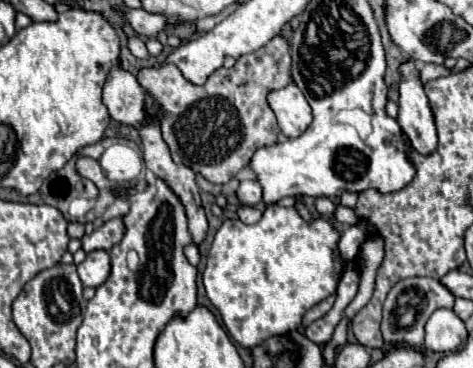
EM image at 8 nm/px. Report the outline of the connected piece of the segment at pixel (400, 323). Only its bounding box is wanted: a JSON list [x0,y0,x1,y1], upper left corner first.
[382,278,454,348]

